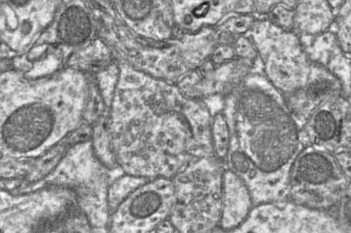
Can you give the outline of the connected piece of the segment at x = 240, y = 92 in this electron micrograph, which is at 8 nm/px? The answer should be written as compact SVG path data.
M250 72L228 94L224 95L223 115L229 131L229 148L223 160L226 169L235 173L246 185L253 206L263 203L290 201L290 172L296 157L310 145L304 129L305 120L287 106L285 96L275 88L265 74Z

